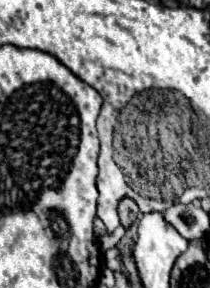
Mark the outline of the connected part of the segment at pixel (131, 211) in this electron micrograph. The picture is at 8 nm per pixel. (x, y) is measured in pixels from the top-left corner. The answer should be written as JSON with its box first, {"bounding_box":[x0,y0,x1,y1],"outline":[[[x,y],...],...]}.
{"bounding_box":[118,197,140,229],"outline":[[[124,197],[118,205],[118,213],[120,213],[120,223],[128,229],[138,217],[140,217],[140,211],[138,211],[138,205],[130,199],[130,197]]]}

